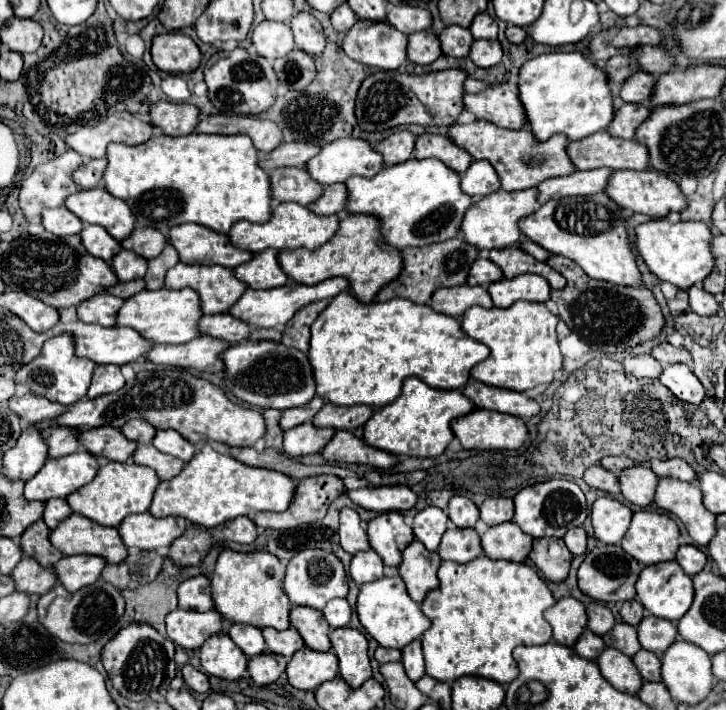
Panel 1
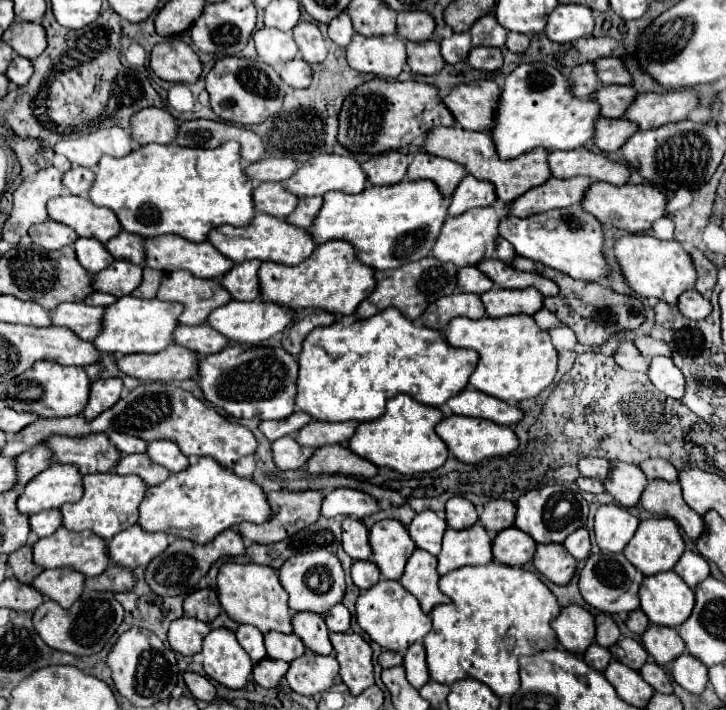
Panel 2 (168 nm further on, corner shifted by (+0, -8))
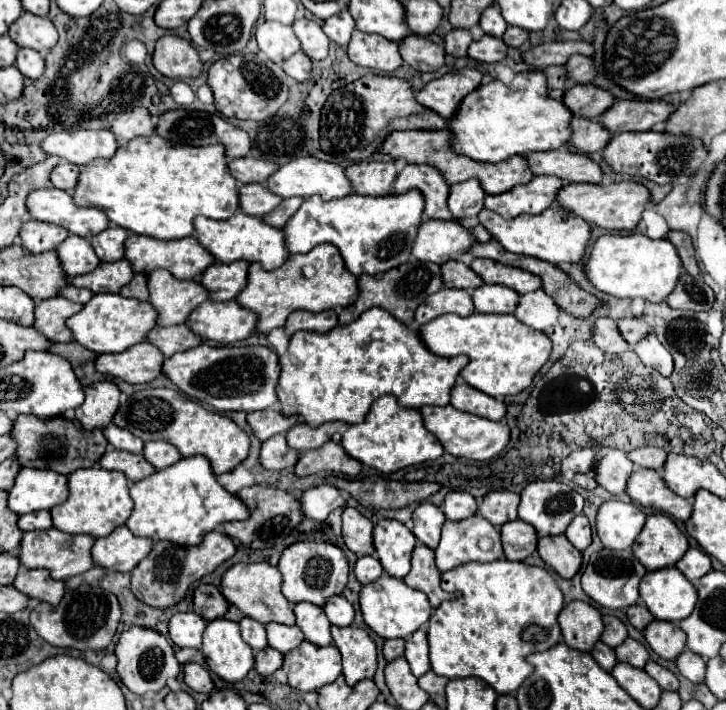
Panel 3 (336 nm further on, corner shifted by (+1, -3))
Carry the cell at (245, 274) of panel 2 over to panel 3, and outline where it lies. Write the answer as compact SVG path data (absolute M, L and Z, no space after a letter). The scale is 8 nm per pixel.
M237 261L231 265L213 263L203 271L201 283L209 289L209 299L213 301L229 301L239 295L247 285L247 269L249 263Z

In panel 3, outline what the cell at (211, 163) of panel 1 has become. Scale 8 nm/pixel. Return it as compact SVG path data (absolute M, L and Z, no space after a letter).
M159 135L137 137L121 145L111 159L95 159L89 165L81 167L81 175L73 193L73 199L81 207L101 209L111 223L155 239L183 239L193 235L193 219L203 215L211 219L229 219L239 209L239 185L237 179L229 173L225 147L221 143L207 147L179 145Z

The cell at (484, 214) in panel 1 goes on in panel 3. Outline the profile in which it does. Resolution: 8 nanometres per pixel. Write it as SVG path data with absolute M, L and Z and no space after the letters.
M427 219L415 239L413 255L421 261L441 265L461 253L467 253L469 247L473 247L473 241L477 243L471 229L461 225L459 221Z

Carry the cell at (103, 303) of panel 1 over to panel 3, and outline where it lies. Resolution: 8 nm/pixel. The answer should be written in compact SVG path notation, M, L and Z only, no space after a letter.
M53 297L37 303L35 307L35 329L39 329L45 337L57 341L57 343L69 343L73 341L73 333L67 327L67 319L81 311L83 305L71 303L65 297Z

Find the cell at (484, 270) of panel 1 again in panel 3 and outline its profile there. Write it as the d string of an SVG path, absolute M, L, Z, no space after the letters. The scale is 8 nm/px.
M447 261L441 265L441 271L443 271L445 287L473 291L483 285L483 279L477 273L473 273L471 267L465 265L463 261Z

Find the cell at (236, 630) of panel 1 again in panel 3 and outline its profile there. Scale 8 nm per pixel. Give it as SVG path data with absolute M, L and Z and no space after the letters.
M243 617L239 621L241 627L241 637L247 645L251 645L253 651L261 651L267 647L267 637L265 637L265 625L261 625L259 621L251 619L251 617Z

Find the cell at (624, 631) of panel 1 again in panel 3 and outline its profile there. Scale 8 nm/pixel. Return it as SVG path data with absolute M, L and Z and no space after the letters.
M627 637L619 647L615 647L615 653L617 653L617 661L629 663L629 665L639 667L639 669L645 667L645 663L649 659L647 649L639 641L635 641L631 637Z

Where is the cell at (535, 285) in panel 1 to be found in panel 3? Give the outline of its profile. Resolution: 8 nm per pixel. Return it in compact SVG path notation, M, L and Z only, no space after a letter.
M481 285L473 291L473 303L479 313L513 313L519 293L501 285Z

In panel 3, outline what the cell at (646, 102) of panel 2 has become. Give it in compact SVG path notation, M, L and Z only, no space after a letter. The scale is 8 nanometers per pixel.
M625 99L615 101L603 115L601 123L611 131L651 131L653 125L663 125L675 107L669 101Z

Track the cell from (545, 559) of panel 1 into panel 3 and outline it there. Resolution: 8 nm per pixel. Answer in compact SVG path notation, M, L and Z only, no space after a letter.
M565 535L541 537L537 553L563 579L571 579L581 567L581 553L567 541Z

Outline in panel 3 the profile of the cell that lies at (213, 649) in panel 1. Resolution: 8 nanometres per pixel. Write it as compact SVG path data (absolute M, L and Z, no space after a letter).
M229 619L209 621L201 647L209 669L227 683L245 679L253 667L253 651L241 639L239 625Z

